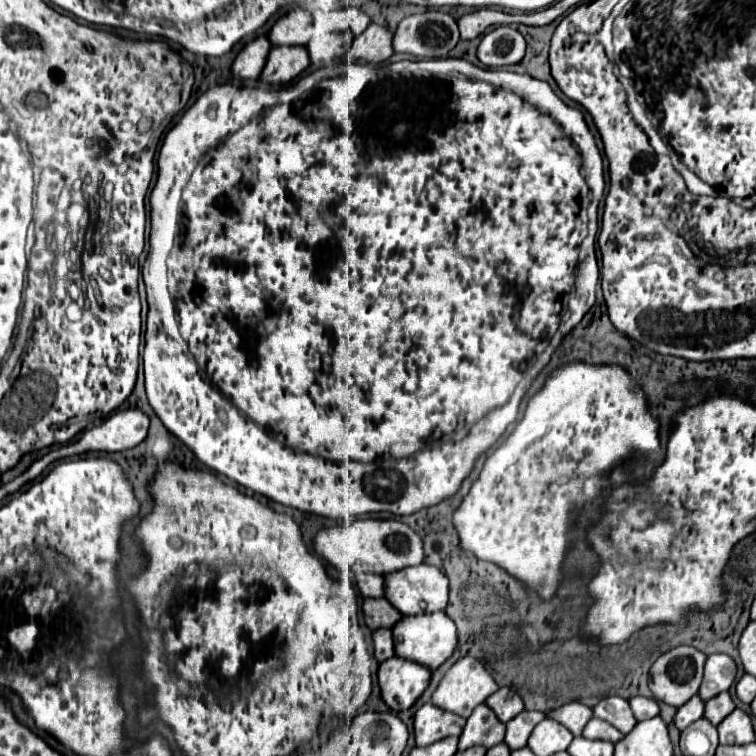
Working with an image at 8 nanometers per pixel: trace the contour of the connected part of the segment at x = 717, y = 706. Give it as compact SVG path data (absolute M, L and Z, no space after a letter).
M728 691L716 695L714 699L706 701L706 719L712 723L712 725L718 725L720 721L724 721L724 717L728 717L732 711L736 709L732 697Z

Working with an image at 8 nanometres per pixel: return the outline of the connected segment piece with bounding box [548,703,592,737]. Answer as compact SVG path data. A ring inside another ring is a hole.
M568 703L568 705L562 705L556 711L550 711L548 717L560 721L564 727L568 727L574 735L580 737L586 723L592 719L592 709L582 705L582 703Z

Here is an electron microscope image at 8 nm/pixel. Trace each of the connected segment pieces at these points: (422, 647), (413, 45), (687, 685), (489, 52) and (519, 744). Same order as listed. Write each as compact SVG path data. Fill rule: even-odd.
M442 611L442 613L426 613L426 615L406 615L394 629L394 649L398 657L410 659L414 663L422 663L430 671L444 665L458 645L458 629L454 621Z
M426 11L402 19L394 33L394 51L416 57L448 57L458 41L460 33L452 15Z
M680 645L658 657L652 665L650 689L658 701L680 707L698 695L706 655L694 647Z
M496 27L486 33L480 47L478 59L486 67L504 67L518 63L526 53L526 41L522 33L512 27Z
M524 711L518 717L514 717L512 721L506 723L506 743L510 745L510 749L522 749L528 745L528 737L532 733L532 729L544 719L546 715L540 711Z

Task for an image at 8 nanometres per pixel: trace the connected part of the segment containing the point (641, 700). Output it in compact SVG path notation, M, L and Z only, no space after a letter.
M638 695L638 697L630 699L630 705L632 705L632 711L638 717L638 721L652 719L652 717L660 715L660 707L658 707L656 699L648 699L648 697L640 697Z

